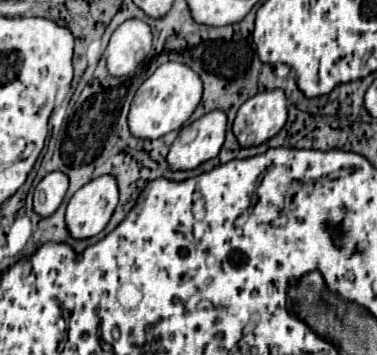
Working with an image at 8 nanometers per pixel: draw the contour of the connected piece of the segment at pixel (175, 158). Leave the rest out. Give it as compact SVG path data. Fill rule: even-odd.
M221 110L207 112L199 120L181 128L167 160L173 170L191 170L201 162L215 158L225 142L227 114Z

